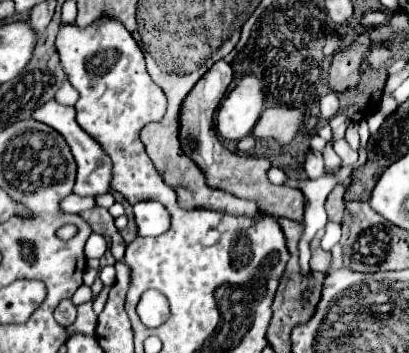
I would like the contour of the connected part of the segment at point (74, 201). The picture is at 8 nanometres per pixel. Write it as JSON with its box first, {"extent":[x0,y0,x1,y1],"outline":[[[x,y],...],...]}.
{"extent":[60,194,94,214],"outline":[[[70,194],[66,198],[62,198],[60,202],[60,210],[68,212],[68,214],[78,214],[80,210],[88,210],[94,206],[94,198],[82,198],[76,194]]]}

